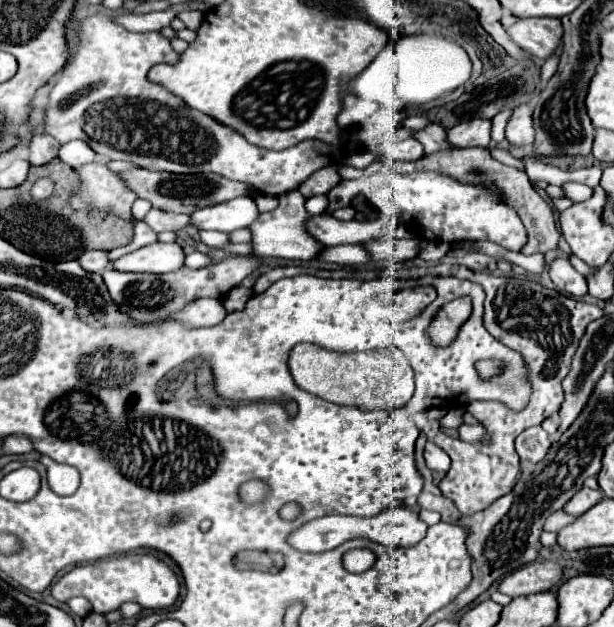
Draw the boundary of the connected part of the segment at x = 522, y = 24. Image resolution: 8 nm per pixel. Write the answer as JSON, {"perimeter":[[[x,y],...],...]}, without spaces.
{"perimeter":[[[520,18],[508,28],[510,38],[530,56],[546,60],[562,46],[562,22],[558,18]]]}

